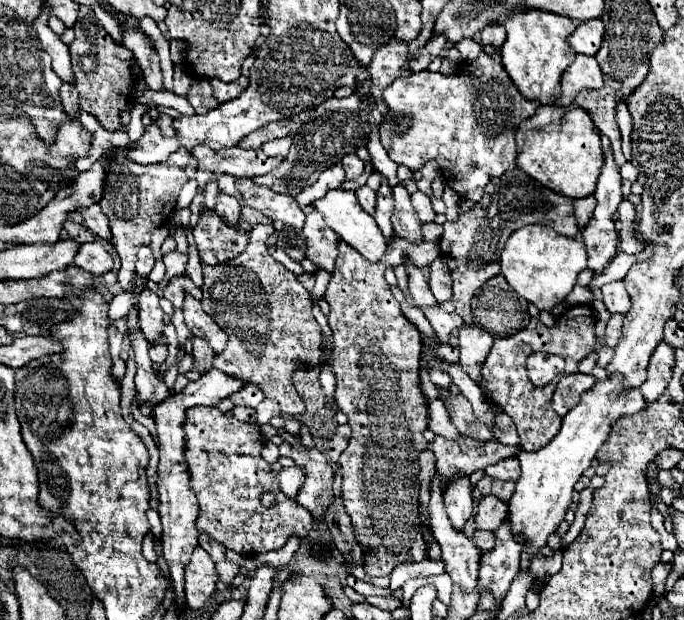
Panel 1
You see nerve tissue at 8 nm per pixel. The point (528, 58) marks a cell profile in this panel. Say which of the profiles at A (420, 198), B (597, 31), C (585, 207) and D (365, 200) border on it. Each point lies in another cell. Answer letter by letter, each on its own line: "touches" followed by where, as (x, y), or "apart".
A: apart
B: touches (569, 43)
C: apart
D: apart

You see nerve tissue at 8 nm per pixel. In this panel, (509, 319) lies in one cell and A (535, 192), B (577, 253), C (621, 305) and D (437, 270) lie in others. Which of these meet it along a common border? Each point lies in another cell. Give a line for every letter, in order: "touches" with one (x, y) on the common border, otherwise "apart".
A: touches (475, 293)
B: touches (513, 288)
C: apart
D: apart

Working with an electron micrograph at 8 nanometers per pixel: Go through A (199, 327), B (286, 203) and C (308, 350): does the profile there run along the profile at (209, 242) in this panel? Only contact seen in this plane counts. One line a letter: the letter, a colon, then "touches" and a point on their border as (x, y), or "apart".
A: apart
B: touches (259, 212)
C: touches (240, 252)

